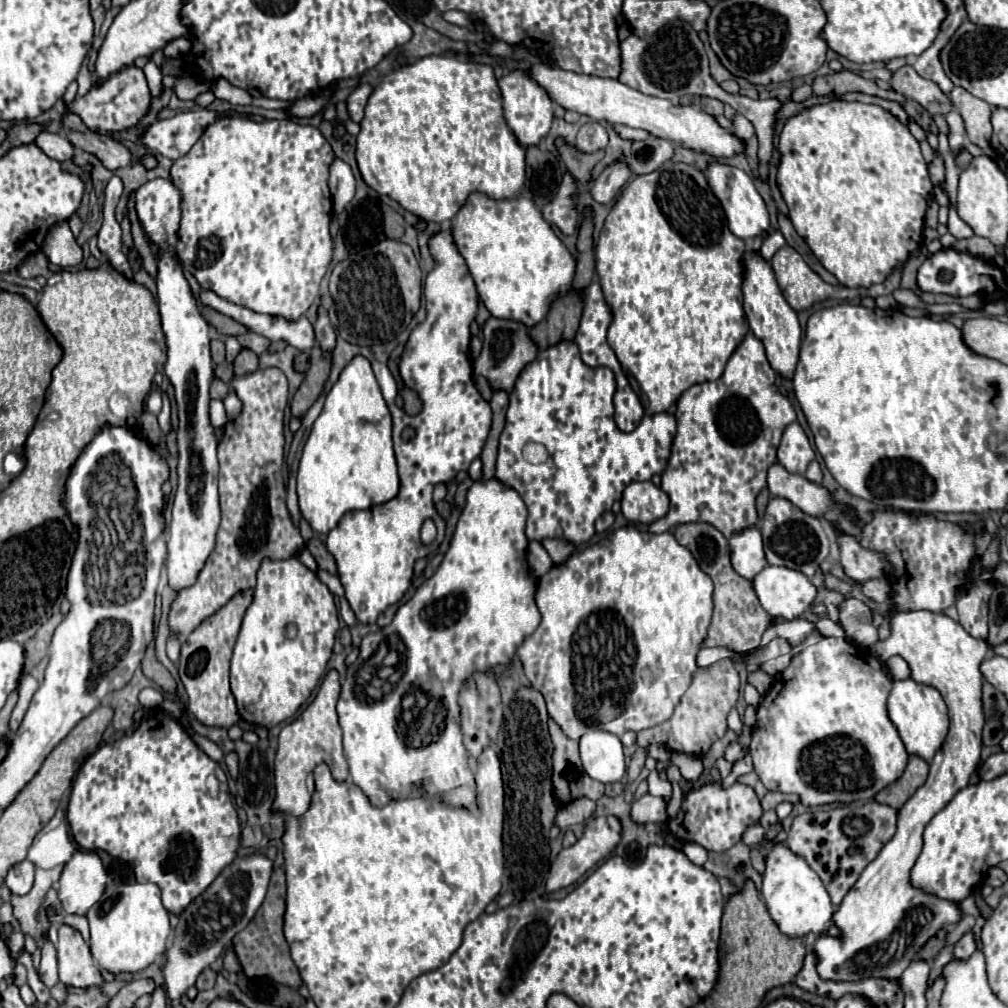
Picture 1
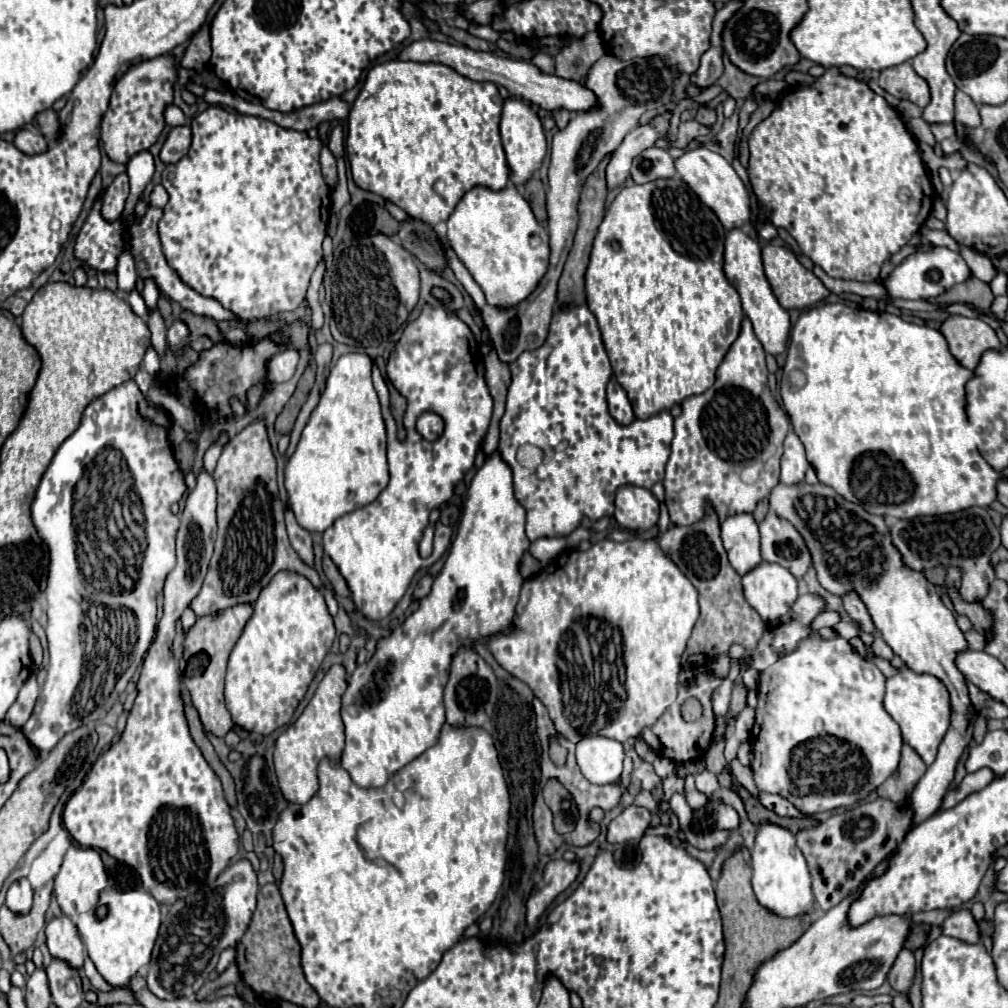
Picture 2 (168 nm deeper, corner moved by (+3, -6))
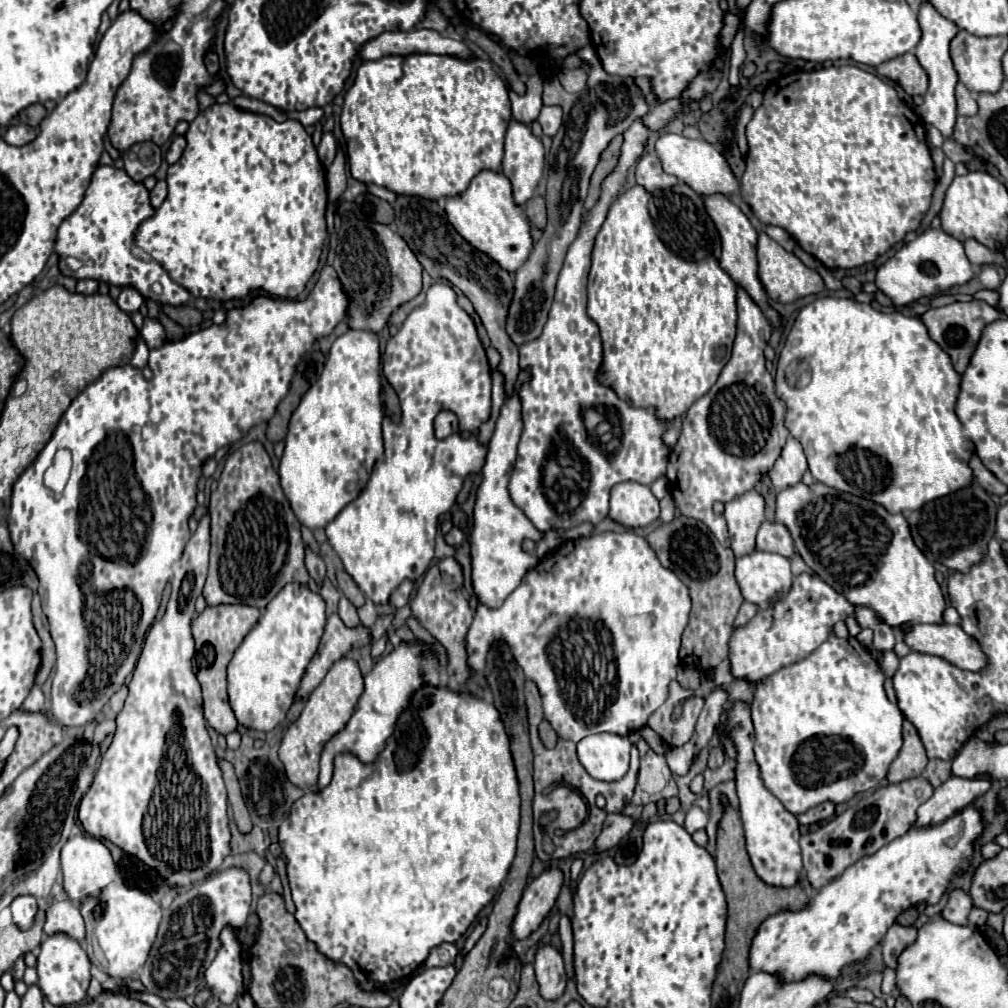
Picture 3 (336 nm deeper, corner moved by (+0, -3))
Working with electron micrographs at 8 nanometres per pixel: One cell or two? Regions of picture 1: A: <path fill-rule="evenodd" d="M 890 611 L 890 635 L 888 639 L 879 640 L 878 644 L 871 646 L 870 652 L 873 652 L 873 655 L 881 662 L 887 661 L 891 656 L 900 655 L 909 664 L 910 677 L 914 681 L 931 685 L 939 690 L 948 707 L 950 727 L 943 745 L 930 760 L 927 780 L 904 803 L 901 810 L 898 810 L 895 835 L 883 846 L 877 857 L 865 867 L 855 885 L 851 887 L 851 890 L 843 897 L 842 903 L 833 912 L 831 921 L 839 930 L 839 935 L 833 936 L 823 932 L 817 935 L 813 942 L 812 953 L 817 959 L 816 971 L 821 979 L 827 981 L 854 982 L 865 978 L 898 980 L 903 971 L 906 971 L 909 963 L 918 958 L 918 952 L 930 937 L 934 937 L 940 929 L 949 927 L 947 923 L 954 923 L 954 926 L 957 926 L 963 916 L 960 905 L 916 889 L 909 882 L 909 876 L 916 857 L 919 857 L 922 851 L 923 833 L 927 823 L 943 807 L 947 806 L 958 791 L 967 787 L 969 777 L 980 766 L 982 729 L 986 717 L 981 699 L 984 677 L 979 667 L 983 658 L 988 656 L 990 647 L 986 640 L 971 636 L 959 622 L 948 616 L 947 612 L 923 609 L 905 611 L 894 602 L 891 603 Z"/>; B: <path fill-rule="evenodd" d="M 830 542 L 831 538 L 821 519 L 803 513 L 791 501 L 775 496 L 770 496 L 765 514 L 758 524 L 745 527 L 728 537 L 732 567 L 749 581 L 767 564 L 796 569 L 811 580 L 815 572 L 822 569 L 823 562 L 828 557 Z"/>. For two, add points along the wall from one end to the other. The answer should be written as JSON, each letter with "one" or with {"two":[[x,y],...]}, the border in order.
{"A":"one","B":{"two":[[758,524],[763,544],[767,563]]}}

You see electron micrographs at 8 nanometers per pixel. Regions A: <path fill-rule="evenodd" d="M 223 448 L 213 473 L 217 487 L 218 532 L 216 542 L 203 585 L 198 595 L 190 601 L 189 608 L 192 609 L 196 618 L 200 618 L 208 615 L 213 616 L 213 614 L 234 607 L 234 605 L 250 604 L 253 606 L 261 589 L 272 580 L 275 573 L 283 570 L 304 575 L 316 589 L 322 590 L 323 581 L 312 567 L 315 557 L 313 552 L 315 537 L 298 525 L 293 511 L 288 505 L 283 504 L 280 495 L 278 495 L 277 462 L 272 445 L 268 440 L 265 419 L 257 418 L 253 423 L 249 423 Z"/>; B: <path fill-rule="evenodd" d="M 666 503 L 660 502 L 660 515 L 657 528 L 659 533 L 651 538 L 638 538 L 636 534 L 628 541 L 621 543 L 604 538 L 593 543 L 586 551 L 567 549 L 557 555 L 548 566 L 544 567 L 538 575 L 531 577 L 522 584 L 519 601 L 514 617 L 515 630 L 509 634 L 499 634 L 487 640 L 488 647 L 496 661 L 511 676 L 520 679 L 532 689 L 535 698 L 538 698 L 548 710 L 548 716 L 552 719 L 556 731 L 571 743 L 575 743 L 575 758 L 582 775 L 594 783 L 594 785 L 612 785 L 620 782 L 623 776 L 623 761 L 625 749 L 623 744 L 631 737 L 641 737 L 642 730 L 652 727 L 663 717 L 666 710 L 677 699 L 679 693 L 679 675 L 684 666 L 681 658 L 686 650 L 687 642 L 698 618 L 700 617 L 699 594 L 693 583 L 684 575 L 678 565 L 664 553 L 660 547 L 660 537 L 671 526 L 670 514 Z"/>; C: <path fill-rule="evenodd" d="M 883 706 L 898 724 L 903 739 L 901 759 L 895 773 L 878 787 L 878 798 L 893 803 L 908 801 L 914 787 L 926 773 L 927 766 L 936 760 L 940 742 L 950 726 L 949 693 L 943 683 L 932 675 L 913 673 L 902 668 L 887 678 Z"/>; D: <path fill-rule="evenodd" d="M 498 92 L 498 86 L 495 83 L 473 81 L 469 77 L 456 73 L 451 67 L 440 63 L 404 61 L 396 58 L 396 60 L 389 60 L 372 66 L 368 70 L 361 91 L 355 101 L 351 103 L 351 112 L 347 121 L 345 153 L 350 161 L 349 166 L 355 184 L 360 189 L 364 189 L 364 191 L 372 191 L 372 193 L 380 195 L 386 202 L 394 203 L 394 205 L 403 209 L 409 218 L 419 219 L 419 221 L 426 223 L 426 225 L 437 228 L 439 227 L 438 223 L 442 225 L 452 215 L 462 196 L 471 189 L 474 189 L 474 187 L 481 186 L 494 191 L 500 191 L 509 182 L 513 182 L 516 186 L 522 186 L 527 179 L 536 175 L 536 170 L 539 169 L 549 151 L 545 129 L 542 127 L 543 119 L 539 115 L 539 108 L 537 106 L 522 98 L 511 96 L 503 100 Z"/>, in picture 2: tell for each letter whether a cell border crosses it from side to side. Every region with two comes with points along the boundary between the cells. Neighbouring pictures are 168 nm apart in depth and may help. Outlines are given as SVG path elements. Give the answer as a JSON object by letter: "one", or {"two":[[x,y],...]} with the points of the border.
{"A":{"two":[[286,505],[284,507],[284,525],[289,544],[311,566]]},"B":{"two":[[575,744],[588,734],[607,736],[618,740],[622,744]]},"C":{"two":[[903,744],[907,744],[926,766]]},"D":{"two":[[503,100],[498,129],[511,181]]}}

